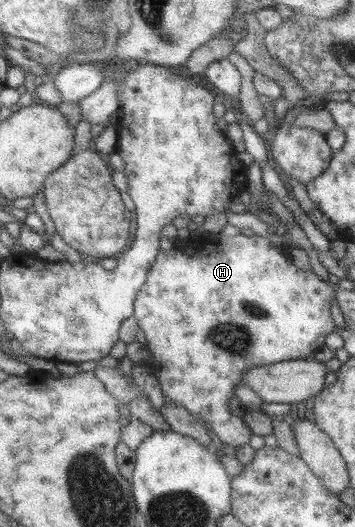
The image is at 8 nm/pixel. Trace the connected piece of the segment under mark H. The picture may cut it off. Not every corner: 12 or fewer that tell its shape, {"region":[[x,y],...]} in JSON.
{"region":[[266,238],[159,250],[134,300],[164,398],[225,444],[245,369],[312,358],[334,290]]}

